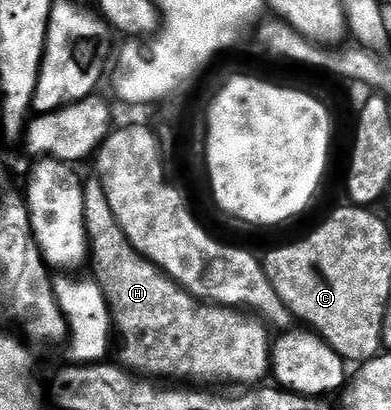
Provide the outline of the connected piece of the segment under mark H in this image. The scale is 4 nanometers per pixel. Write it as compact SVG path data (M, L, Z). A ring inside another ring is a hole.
M91 178L91 181L88 179L86 183L84 183L83 197L85 198L85 230L87 231L87 243L89 245L89 264L90 264L90 267L92 266L95 267L95 273L93 273L93 279L95 283L99 285L100 290L103 291L103 297L105 297L105 299L107 300L107 306L111 313L111 326L113 329L113 336L116 341L119 339L119 357L117 357L117 360L118 360L118 363L122 365L122 367L126 368L127 371L132 374L142 374L144 377L147 377L147 378L159 378L155 376L172 376L172 378L175 379L172 381L175 381L175 382L193 382L189 380L196 380L196 382L199 383L196 385L199 385L199 386L219 386L215 384L243 384L239 386L255 386L255 385L258 385L260 382L266 381L263 379L265 378L268 379L268 376L271 370L271 346L273 343L273 336L272 336L272 333L270 334L267 333L268 325L264 323L264 321L260 319L258 315L248 314L246 311L240 310L238 307L235 307L235 306L224 306L222 304L212 304L205 300L198 300L196 296L194 296L193 294L189 294L185 289L183 289L182 286L178 284L178 282L176 282L175 280L172 280L170 276L165 275L165 273L162 272L159 269L159 267L157 267L156 264L146 260L146 258L144 258L139 253L139 251L137 251L137 249L135 249L134 246L130 242L128 242L128 240L125 238L125 234L121 230L121 226L117 222L117 218L113 214L113 210L111 209L111 207L109 206L109 198L105 198L105 190L101 186L101 182L99 181L98 178Z

